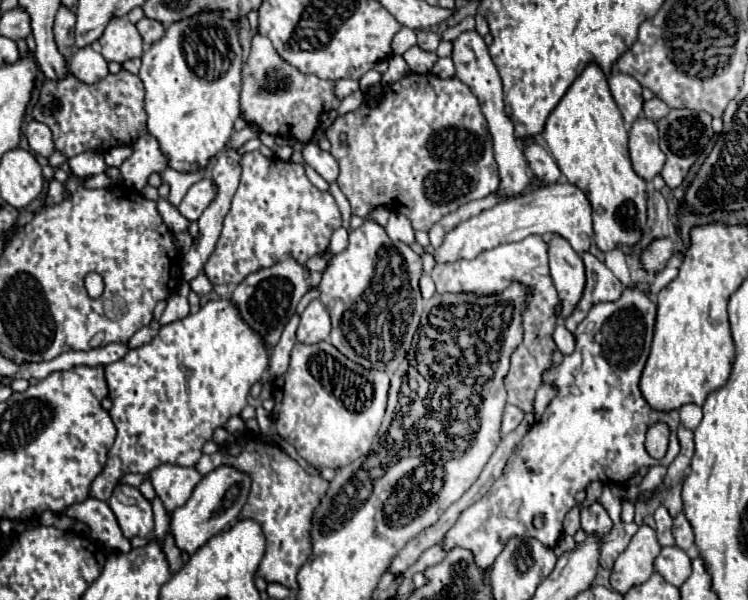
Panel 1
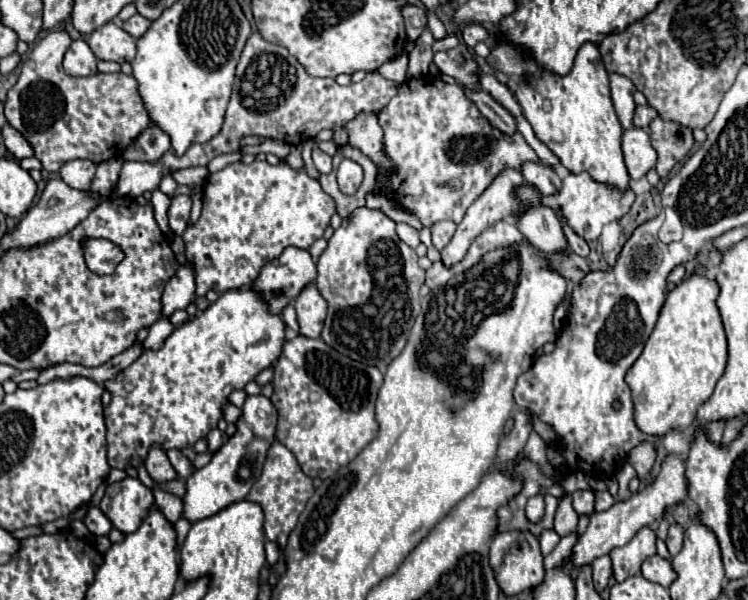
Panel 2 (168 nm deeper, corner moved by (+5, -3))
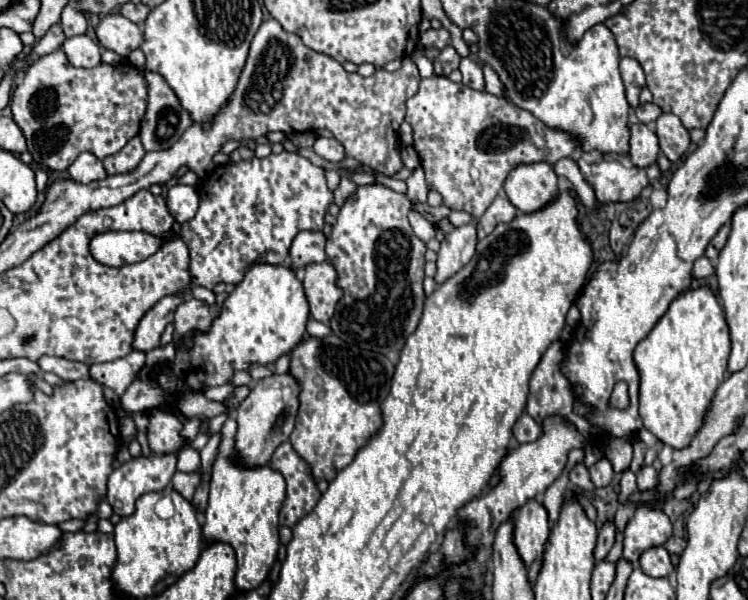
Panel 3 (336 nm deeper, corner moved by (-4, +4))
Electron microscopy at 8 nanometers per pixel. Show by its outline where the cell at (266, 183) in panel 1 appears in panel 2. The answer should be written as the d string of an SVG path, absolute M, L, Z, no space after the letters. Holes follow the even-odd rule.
M242 161L238 163L232 163L228 167L224 167L222 171L218 173L212 173L204 185L204 207L202 207L202 215L198 219L198 223L190 225L184 233L184 243L186 243L186 259L194 263L194 277L196 277L196 295L202 297L206 295L210 289L218 291L218 293L224 293L224 291L232 291L232 289L242 289L242 285L252 285L252 281L258 277L260 269L276 259L286 247L298 247L298 249L308 249L316 239L320 239L324 235L324 229L330 225L330 217L336 213L336 207L334 207L334 199L330 199L330 195L326 195L320 187L320 183L312 177L308 177L306 173L302 171L294 171L290 165L286 165L286 161L280 161L278 165L270 165L268 161L254 161L250 165L244 165Z

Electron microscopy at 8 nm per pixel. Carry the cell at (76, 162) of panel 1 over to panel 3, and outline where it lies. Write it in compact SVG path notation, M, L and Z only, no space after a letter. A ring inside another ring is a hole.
M83 152L77 156L77 160L69 166L69 176L71 180L75 182L81 182L81 184L89 184L93 180L99 180L105 174L105 168L103 168L103 162L93 156L91 152Z

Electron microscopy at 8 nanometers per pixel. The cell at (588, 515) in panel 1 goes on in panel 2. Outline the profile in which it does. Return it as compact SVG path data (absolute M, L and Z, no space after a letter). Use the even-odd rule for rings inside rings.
M574 491L572 505L578 515L594 515L594 495L592 491Z

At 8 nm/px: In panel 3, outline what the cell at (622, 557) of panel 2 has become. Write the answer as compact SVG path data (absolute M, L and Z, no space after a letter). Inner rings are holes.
M639 506L625 528L623 558L637 564L641 552L653 546L663 546L671 536L671 530L671 520L663 510Z

